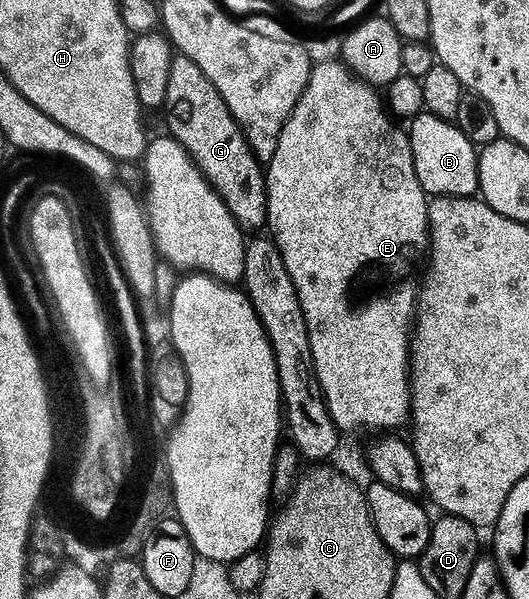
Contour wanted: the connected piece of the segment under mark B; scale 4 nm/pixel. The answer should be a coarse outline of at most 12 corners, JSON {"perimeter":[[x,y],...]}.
{"perimeter":[[409,118],[416,179],[434,197],[478,193],[479,150],[453,121]]}

